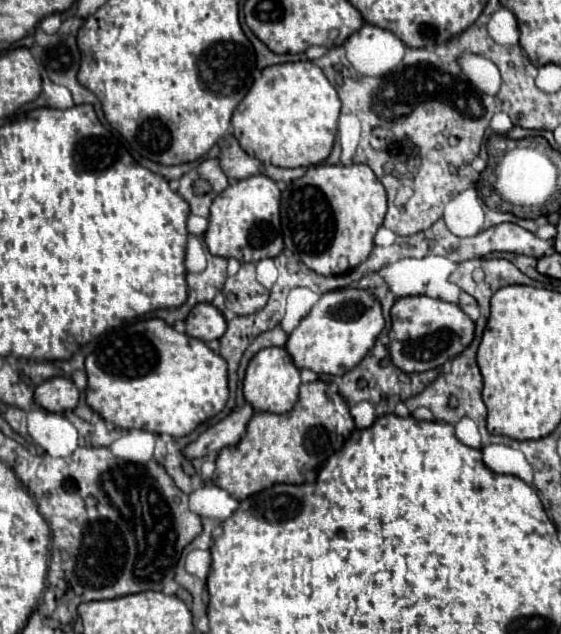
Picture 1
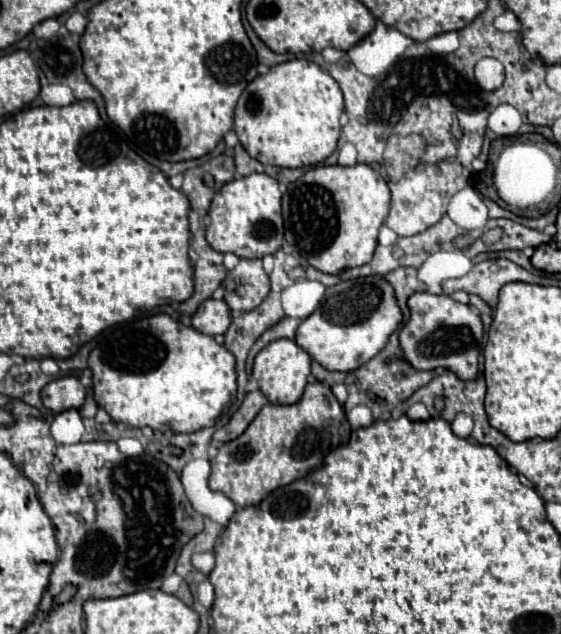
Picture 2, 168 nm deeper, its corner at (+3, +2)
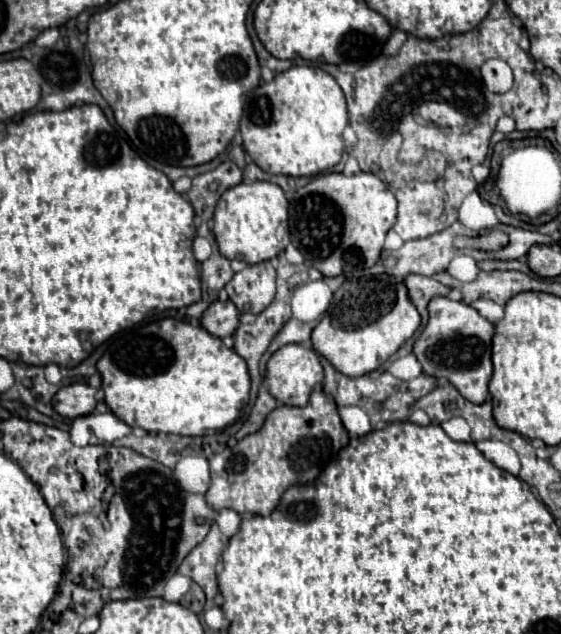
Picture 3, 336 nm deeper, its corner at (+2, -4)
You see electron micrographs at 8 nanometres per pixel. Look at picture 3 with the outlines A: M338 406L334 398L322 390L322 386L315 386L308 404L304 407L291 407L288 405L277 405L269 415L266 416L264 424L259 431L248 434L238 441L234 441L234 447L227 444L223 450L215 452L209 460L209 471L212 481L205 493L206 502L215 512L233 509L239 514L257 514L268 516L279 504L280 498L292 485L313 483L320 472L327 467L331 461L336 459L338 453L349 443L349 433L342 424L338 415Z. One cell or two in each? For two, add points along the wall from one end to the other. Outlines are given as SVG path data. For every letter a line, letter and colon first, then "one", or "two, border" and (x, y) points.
A: one

